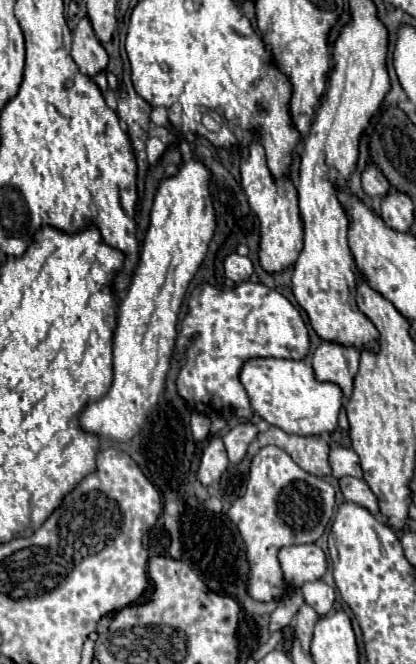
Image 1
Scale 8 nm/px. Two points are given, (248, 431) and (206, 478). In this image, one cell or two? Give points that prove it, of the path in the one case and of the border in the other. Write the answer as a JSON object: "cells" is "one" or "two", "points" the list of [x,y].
{"cells":"two","points":[[221,435],[222,441],[224,442],[228,454],[230,465]]}

